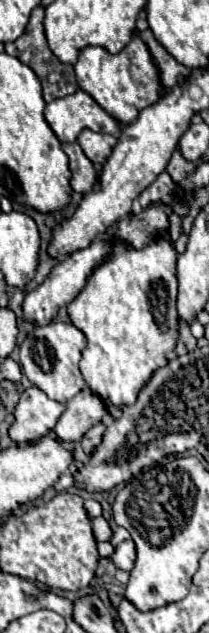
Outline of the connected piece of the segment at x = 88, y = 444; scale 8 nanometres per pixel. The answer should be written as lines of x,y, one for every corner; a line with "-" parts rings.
96,425
96,427
92,427
84,437
82,437
82,447
84,447
84,451
86,451
86,455
90,455
98,445
100,445
100,441
102,441
102,437
104,437
104,431
106,431
106,425

